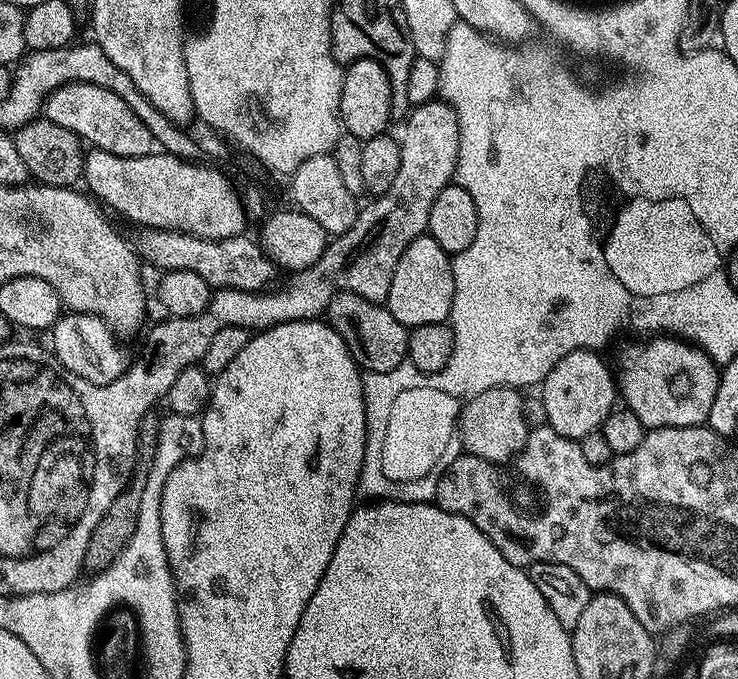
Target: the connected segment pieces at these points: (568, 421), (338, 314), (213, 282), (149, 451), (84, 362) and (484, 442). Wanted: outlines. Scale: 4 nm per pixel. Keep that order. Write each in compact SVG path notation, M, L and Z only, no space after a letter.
M591 348L574 350L558 361L550 374L546 374L542 385L547 427L577 442L586 434L599 429L600 423L611 414L618 400L617 377L600 356L603 355Z
M338 291L328 303L326 322L346 342L350 354L364 372L389 372L408 359L408 333L384 304L375 304L353 292Z
M145 228L139 233L138 255L145 265L153 264L159 270L190 270L198 274L213 289L233 288L247 292L263 292L273 283L278 269L255 239L248 234L203 240L185 232L171 232L165 228Z
M155 414L143 416L140 427L136 430L136 467L132 470L132 477L128 479L128 485L110 502L110 510L102 514L102 522L94 526L94 534L90 534L88 549L84 555L85 565L92 570L103 570L112 564L114 558L124 549L126 542L136 529L138 522L138 510L142 506L142 490L146 490L146 478L152 469L154 454L158 446L158 434L160 433L161 417Z
M69 311L61 315L60 319L50 329L52 355L70 370L70 374L78 374L78 378L86 378L86 382L95 384L109 384L123 374L130 363L130 356L124 353L121 341L115 331L102 318L91 316L85 312Z
M514 388L484 390L465 404L458 421L458 440L462 448L464 444L463 451L497 466L504 466L507 460L515 461L524 449L529 431L524 421L524 396Z

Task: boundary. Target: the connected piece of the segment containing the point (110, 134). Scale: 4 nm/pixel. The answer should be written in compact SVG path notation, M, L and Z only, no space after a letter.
M64 84L46 97L42 112L50 122L58 122L58 126L66 126L66 130L77 132L80 139L92 148L101 148L126 158L153 155L154 141L150 130L142 126L142 118L138 118L138 114L134 114L134 110L130 110L118 94L102 90L102 86Z

